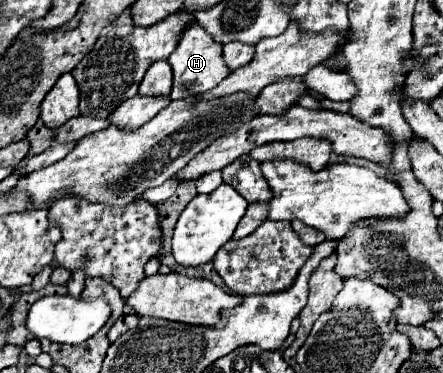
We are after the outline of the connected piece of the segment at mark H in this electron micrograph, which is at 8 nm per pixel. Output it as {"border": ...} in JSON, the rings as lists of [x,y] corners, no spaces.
{"border":[[[190,24],[182,38],[178,48],[172,52],[172,56],[168,58],[172,72],[174,72],[174,86],[170,92],[172,100],[180,100],[180,98],[188,98],[188,96],[198,96],[204,94],[212,88],[216,88],[232,70],[224,64],[222,58],[222,44],[216,42],[200,24]]]}

